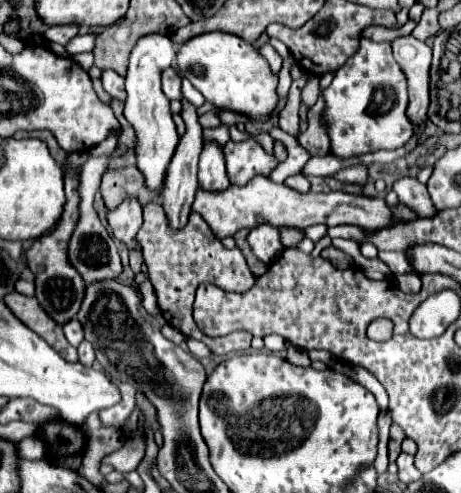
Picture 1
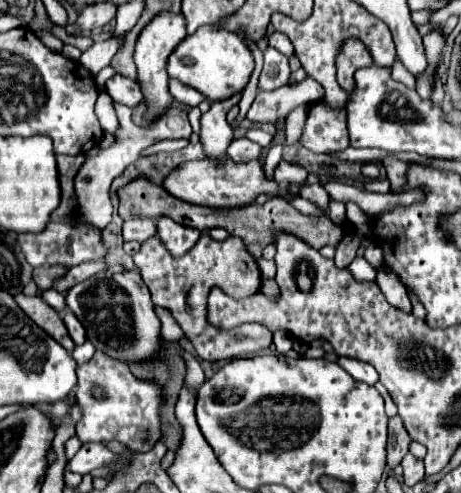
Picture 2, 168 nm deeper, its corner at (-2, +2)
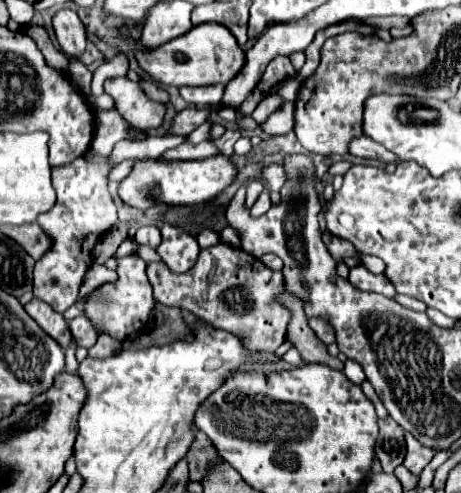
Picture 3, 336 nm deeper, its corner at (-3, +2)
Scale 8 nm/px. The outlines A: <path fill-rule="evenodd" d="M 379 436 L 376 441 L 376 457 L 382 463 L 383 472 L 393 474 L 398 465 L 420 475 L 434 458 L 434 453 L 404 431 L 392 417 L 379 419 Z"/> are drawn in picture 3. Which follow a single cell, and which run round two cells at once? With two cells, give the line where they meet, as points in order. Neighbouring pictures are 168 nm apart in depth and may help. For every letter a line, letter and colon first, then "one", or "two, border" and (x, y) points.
A: two, border (405, 431), (406, 452), (403, 464)

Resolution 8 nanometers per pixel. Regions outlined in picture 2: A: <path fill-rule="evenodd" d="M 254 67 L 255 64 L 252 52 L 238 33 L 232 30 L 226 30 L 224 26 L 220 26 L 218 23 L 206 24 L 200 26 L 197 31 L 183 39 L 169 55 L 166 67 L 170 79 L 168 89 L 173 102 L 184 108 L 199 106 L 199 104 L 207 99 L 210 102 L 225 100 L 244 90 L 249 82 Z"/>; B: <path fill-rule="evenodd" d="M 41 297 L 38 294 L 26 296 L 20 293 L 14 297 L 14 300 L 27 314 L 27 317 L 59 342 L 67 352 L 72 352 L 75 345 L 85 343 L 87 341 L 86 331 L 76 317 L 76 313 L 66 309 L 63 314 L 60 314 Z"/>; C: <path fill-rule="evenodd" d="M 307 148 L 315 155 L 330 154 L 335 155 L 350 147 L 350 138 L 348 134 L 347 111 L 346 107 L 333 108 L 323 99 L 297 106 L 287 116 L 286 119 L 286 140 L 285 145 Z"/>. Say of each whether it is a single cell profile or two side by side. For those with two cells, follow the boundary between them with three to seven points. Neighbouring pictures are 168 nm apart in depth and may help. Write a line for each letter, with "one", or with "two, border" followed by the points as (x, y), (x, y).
A: two, border (170, 79), (175, 78), (190, 85), (207, 98)
B: two, border (63, 314), (61, 319), (67, 333), (76, 344)
C: two, border (308, 105), (302, 125), (298, 144)

